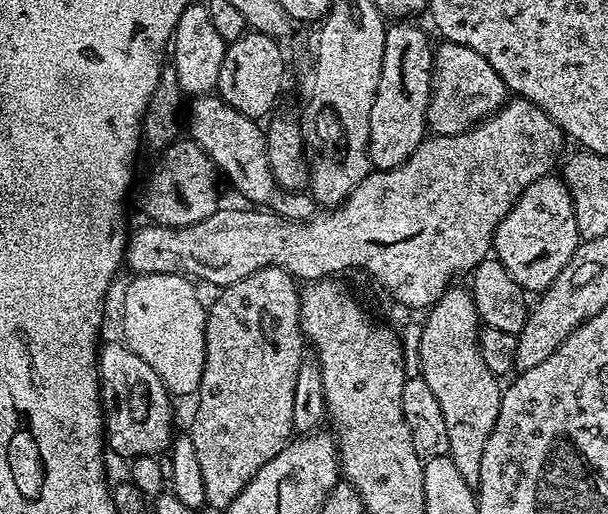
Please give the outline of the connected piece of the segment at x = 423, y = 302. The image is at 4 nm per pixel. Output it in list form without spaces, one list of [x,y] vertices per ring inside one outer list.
[[[514,96],[507,101],[505,106],[501,106],[495,114],[489,114],[481,122],[475,124],[471,130],[465,130],[463,134],[439,134],[427,137],[418,145],[416,152],[412,152],[412,156],[408,156],[408,160],[404,160],[404,164],[400,164],[391,170],[374,170],[367,174],[365,180],[341,204],[327,209],[325,212],[315,213],[314,217],[307,221],[293,222],[290,218],[281,218],[280,215],[267,212],[262,208],[246,208],[250,210],[219,208],[212,216],[208,216],[191,226],[176,227],[145,224],[146,226],[140,227],[135,234],[133,231],[129,235],[124,262],[127,267],[130,265],[134,269],[133,273],[135,275],[183,274],[199,283],[201,283],[200,281],[207,282],[208,285],[214,286],[213,288],[236,284],[244,276],[252,276],[252,272],[263,270],[265,266],[281,266],[282,269],[293,274],[295,279],[303,280],[302,278],[307,278],[305,281],[310,284],[337,275],[334,274],[337,270],[346,270],[349,266],[359,266],[360,269],[367,270],[400,305],[425,311],[437,302],[443,292],[450,289],[452,283],[457,279],[454,278],[457,274],[469,275],[474,267],[479,266],[491,253],[494,233],[500,224],[500,220],[504,220],[504,216],[508,216],[508,212],[514,207],[516,200],[533,182],[547,177],[553,171],[550,169],[553,168],[554,161],[556,161],[555,166],[559,161],[558,149],[561,148],[562,142],[564,143],[564,135],[561,128],[540,107],[526,98]]]

